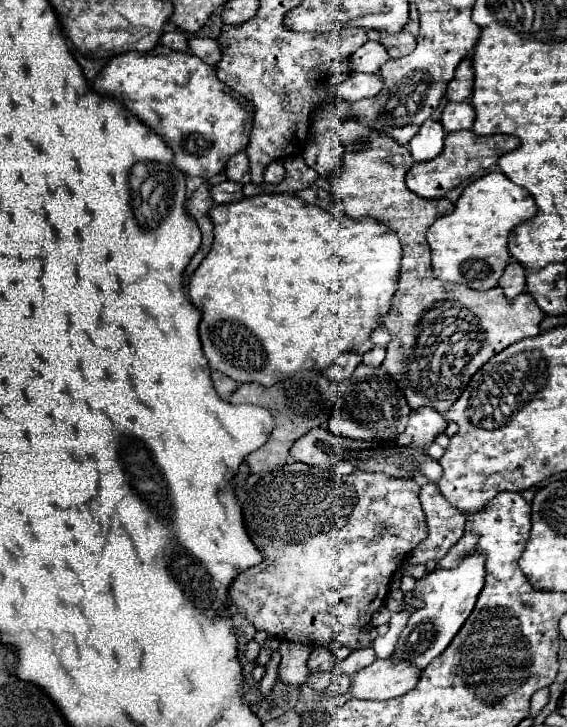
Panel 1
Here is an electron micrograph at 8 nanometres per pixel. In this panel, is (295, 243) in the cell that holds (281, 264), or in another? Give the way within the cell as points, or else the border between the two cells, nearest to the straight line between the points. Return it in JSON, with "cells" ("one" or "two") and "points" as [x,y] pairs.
{"cells":"one","points":[[289,254]]}

